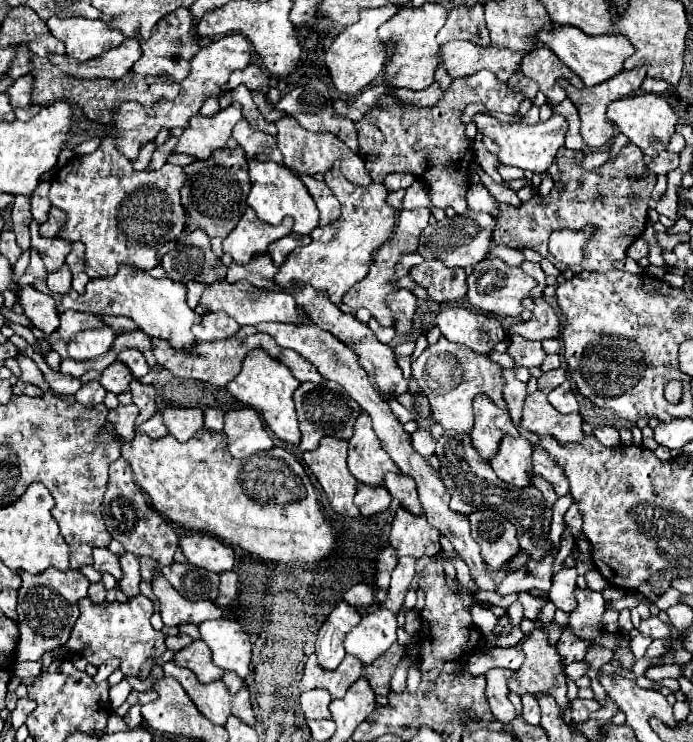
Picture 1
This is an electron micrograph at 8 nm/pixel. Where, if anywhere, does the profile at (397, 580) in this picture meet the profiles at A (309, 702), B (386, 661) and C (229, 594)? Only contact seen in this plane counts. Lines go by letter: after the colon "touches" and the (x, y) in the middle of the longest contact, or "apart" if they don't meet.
A: apart
B: apart
C: apart

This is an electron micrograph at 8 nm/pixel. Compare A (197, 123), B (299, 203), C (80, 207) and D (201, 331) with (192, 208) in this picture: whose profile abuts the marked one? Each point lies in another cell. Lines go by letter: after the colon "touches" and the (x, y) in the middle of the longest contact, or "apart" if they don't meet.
A: touches (211, 154)
B: touches (249, 181)
C: touches (182, 201)
D: apart

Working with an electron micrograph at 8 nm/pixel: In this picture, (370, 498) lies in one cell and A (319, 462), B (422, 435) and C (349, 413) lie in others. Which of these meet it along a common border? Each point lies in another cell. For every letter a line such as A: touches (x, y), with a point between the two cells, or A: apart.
A: touches (354, 501)
B: apart
C: apart

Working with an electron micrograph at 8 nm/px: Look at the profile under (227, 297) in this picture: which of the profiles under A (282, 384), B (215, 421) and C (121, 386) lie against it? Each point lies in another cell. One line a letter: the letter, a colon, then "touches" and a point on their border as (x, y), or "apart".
A: apart
B: apart
C: apart

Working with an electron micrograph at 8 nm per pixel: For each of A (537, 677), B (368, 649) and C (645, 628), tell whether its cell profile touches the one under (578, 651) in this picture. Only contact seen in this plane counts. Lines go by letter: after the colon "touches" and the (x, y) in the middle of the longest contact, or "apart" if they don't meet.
A: touches (560, 654)
B: apart
C: apart

